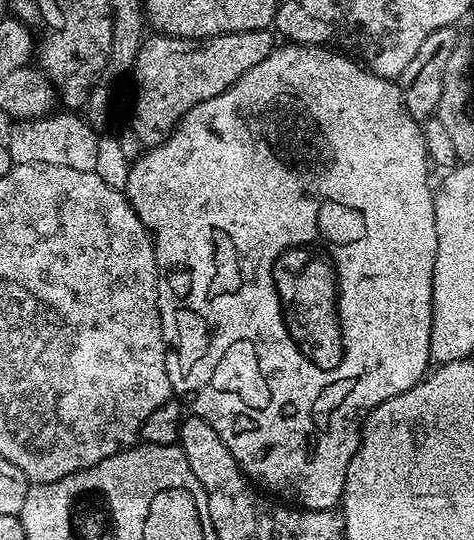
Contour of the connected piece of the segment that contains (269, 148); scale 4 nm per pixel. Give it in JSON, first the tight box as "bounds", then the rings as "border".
{"bounds":[127,43,437,510],"border":[[[280,43],[265,58],[265,62],[257,62],[253,70],[249,70],[233,86],[229,86],[217,98],[209,98],[189,114],[181,118],[181,122],[171,131],[166,140],[160,144],[148,147],[134,163],[127,168],[127,201],[133,206],[137,218],[151,233],[155,246],[155,266],[159,270],[159,313],[163,323],[163,337],[167,343],[167,373],[171,383],[172,393],[180,396],[188,404],[190,415],[199,416],[213,430],[217,430],[217,438],[229,446],[229,454],[237,458],[237,466],[245,473],[247,479],[260,489],[266,490],[272,497],[286,502],[291,506],[308,508],[309,510],[334,509],[343,499],[345,490],[345,474],[349,470],[349,462],[355,451],[359,449],[359,434],[363,430],[363,421],[381,402],[417,386],[419,381],[428,375],[427,362],[431,360],[431,302],[433,284],[433,266],[435,265],[435,251],[437,250],[437,222],[435,221],[435,197],[433,184],[427,181],[429,157],[427,147],[423,141],[420,121],[414,120],[405,110],[405,98],[401,94],[398,83],[386,80],[384,76],[373,74],[360,61],[330,47],[317,44]]]}

